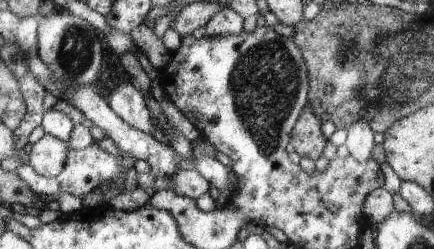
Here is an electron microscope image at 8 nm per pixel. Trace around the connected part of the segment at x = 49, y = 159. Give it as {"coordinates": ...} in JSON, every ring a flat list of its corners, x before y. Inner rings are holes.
{"coordinates":[[46,134,33,144,29,164,42,176,58,176,64,170,68,150,67,142]]}

